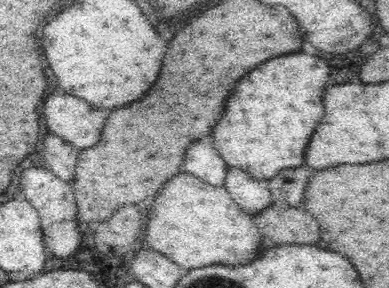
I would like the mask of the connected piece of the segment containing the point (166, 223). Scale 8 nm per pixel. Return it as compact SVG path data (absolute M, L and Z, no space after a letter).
M177 174L171 180L167 180L147 214L147 224L144 227L147 240L143 245L164 254L185 270L211 266L211 264L235 266L235 264L251 262L259 254L259 248L264 246L265 239L259 227L252 220L251 214L233 201L230 192L224 186L212 186L207 183L207 190L205 190L205 182L191 174Z

